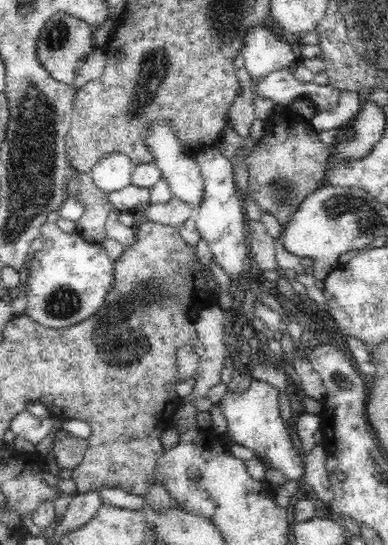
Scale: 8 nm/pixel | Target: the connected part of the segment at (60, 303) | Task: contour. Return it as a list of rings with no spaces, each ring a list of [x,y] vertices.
[[[46,222],[42,228],[46,238],[44,248],[34,256],[30,266],[30,280],[28,280],[28,318],[45,327],[53,329],[66,328],[87,318],[90,318],[101,308],[107,292],[113,287],[115,280],[115,261],[108,257],[102,242],[88,242],[81,234],[64,234],[56,224]]]

